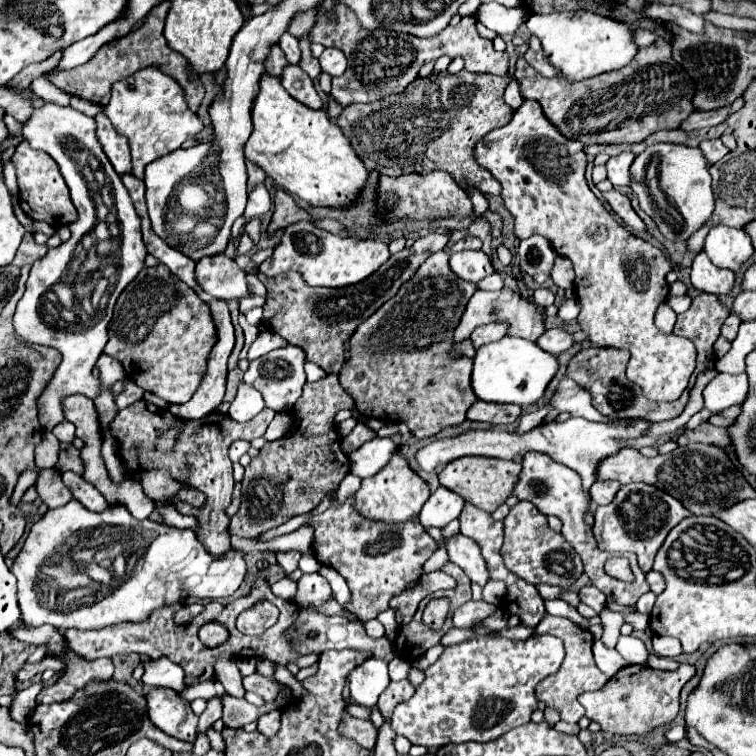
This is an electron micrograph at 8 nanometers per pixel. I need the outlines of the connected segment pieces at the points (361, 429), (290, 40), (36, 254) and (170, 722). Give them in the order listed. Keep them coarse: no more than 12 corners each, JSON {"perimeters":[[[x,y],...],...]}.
{"perimeters":[[[357,424],[349,436],[343,438],[343,452],[351,454],[367,440],[375,438],[375,432]],[[285,32],[279,40],[289,64],[299,64],[299,40]],[[25,236],[13,264],[25,266],[47,254],[33,236]],[[153,688],[147,712],[159,730],[195,742],[199,718],[175,690]]]}

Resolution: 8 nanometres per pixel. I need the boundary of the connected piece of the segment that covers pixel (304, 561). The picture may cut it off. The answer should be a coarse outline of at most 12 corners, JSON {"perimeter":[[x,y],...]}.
{"perimeter":[[303,554],[299,560],[301,572],[317,572],[321,564],[313,554]]}

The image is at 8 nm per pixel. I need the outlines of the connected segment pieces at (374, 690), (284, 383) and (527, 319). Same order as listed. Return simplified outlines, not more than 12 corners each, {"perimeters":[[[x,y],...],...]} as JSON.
{"perimeters":[[[369,658],[349,674],[351,698],[375,706],[389,686],[387,662]],[[275,348],[243,380],[267,408],[289,410],[307,382],[305,352]],[[509,288],[477,290],[453,344],[477,326],[505,322],[511,336],[537,340],[541,308]]]}

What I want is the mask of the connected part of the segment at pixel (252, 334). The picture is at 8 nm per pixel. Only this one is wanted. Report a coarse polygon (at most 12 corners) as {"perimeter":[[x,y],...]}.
{"perimeter":[[239,314],[239,324],[245,332],[245,346],[241,350],[241,358],[247,356],[251,342],[257,338],[257,326],[245,320]]}

